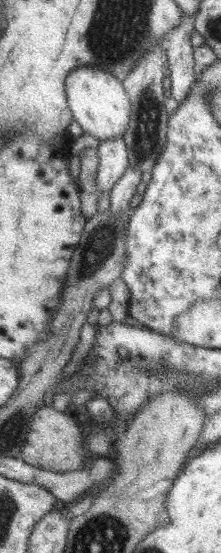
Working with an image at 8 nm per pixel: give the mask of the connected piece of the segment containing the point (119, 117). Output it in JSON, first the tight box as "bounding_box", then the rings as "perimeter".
{"bounding_box":[65,66,130,141],"perimeter":[[[86,66],[74,69],[65,78],[65,95],[71,118],[83,130],[99,141],[123,136],[130,116],[130,101],[121,81],[98,67]]]}

